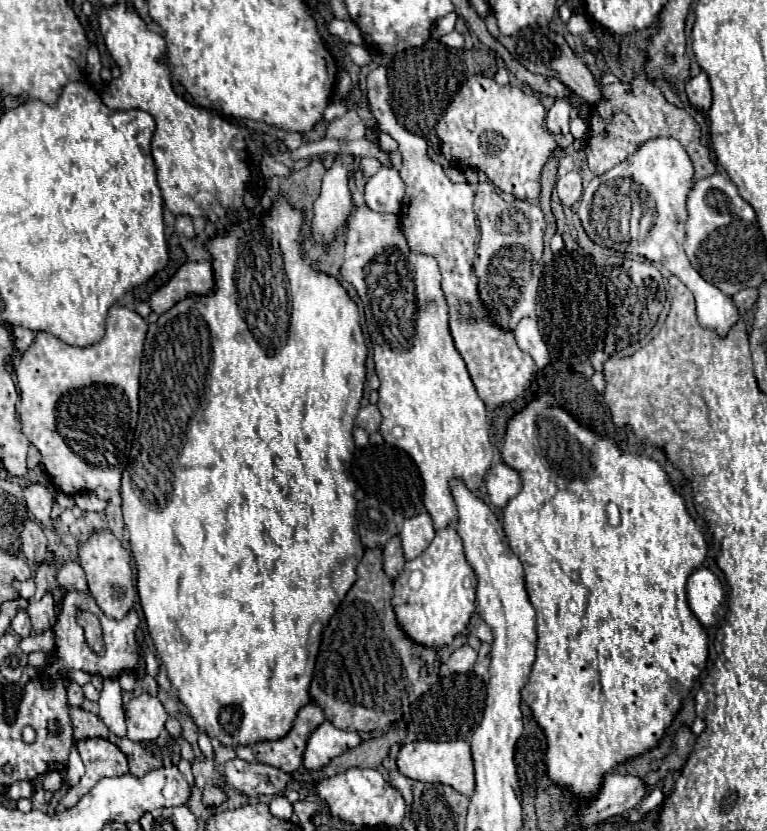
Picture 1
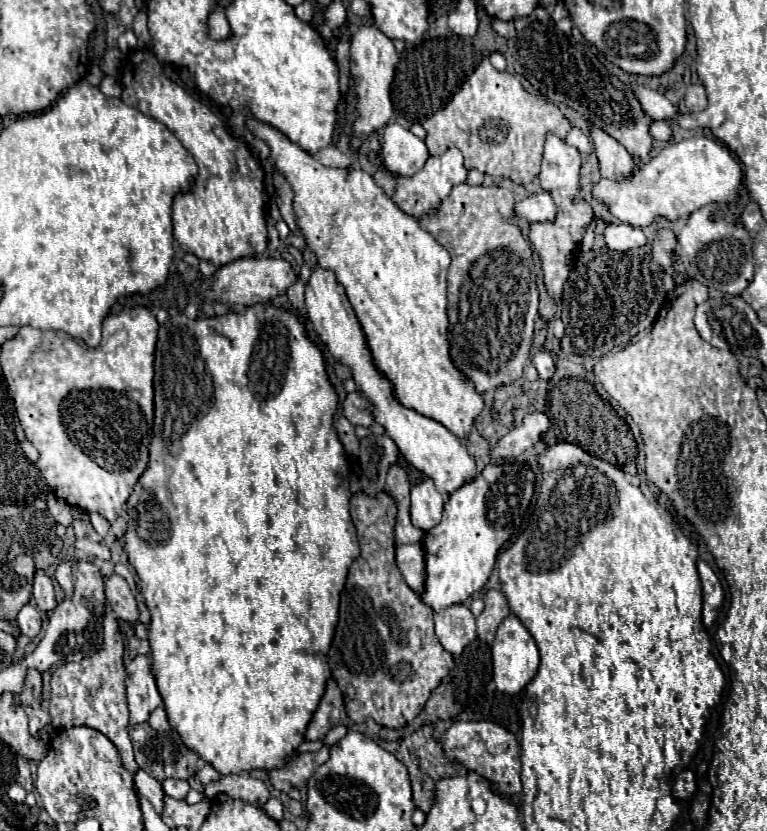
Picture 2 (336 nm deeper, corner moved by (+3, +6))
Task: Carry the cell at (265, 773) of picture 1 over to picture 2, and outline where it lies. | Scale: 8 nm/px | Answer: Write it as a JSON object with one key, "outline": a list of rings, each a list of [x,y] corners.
{"outline":[[[324,746],[318,752],[298,754],[292,760],[288,760],[288,764],[284,768],[270,770],[268,774],[270,774],[272,786],[282,792],[290,792],[292,788],[306,786],[308,778],[316,772],[316,768],[328,760],[328,752],[330,752],[330,746]]]}

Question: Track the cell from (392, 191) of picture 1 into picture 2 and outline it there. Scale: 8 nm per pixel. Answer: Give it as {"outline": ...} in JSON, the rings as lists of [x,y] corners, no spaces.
{"outline":[[[388,124],[382,142],[384,166],[402,176],[416,174],[428,160],[428,148],[424,140],[414,136],[400,124]]]}

